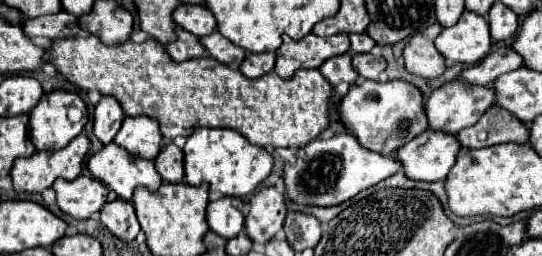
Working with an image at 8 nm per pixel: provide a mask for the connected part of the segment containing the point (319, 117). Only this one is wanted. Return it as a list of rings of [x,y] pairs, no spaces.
[[[76,35],[76,37],[70,37],[70,39],[54,39],[52,41],[52,47],[50,47],[50,59],[48,59],[54,67],[56,67],[56,71],[62,75],[62,77],[66,77],[72,85],[76,85],[76,87],[80,87],[80,89],[84,89],[84,91],[92,91],[92,89],[98,89],[102,95],[112,95],[114,99],[118,99],[118,103],[122,105],[122,111],[126,113],[126,115],[130,115],[130,117],[136,117],[136,115],[148,115],[148,117],[152,117],[152,119],[156,119],[158,123],[160,123],[160,133],[164,135],[164,139],[174,139],[174,137],[178,137],[178,135],[184,135],[184,137],[188,137],[194,129],[198,129],[198,127],[228,127],[228,129],[236,129],[238,133],[242,133],[248,141],[252,141],[252,143],[256,143],[256,145],[260,145],[260,147],[268,147],[268,145],[272,145],[272,147],[304,147],[306,143],[310,143],[310,141],[314,141],[316,137],[318,137],[318,133],[322,133],[326,127],[328,127],[328,123],[330,123],[330,119],[328,119],[328,99],[330,99],[330,91],[332,91],[332,87],[330,87],[330,83],[322,77],[322,73],[318,71],[318,69],[298,69],[296,73],[294,73],[294,77],[292,79],[282,79],[282,77],[278,77],[274,71],[270,71],[270,73],[266,73],[266,75],[262,75],[262,77],[258,77],[258,79],[248,79],[248,77],[244,77],[238,69],[232,69],[232,67],[228,67],[228,65],[222,65],[222,63],[218,63],[218,61],[214,61],[212,57],[200,57],[200,59],[188,59],[188,61],[184,61],[184,63],[176,63],[176,61],[172,61],[170,57],[168,57],[168,53],[164,51],[164,47],[160,45],[160,43],[156,43],[154,39],[146,39],[144,43],[134,43],[134,41],[126,41],[124,45],[104,45],[96,35],[84,35],[84,37],[80,37],[80,35]]]

